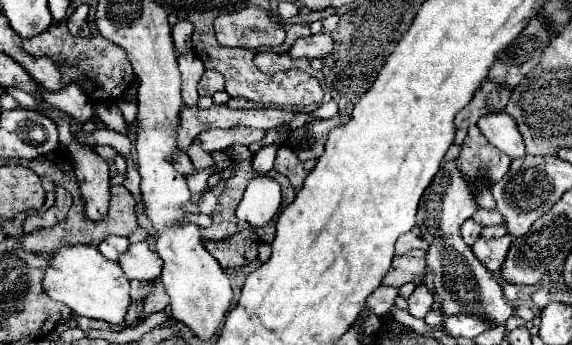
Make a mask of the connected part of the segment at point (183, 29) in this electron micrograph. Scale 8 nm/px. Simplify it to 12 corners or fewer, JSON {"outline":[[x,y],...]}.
{"outline":[[179,20],[173,42],[179,54],[191,50],[193,24]]}

